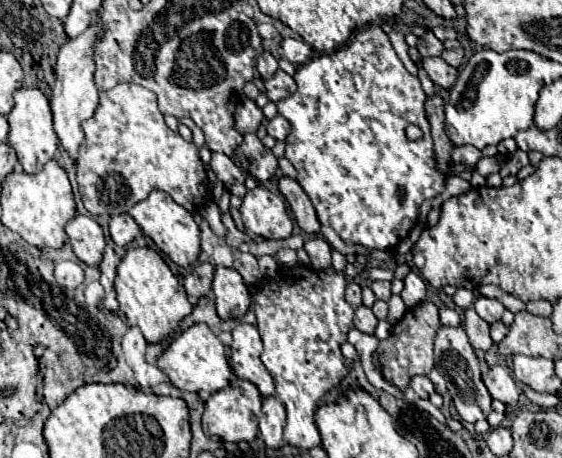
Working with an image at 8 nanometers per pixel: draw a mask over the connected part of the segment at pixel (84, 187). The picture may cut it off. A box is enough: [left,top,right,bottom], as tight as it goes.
[77,84,209,216]

